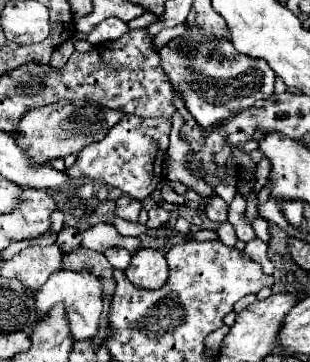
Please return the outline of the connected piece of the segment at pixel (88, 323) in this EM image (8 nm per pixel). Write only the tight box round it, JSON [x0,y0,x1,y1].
[35,270,101,342]

